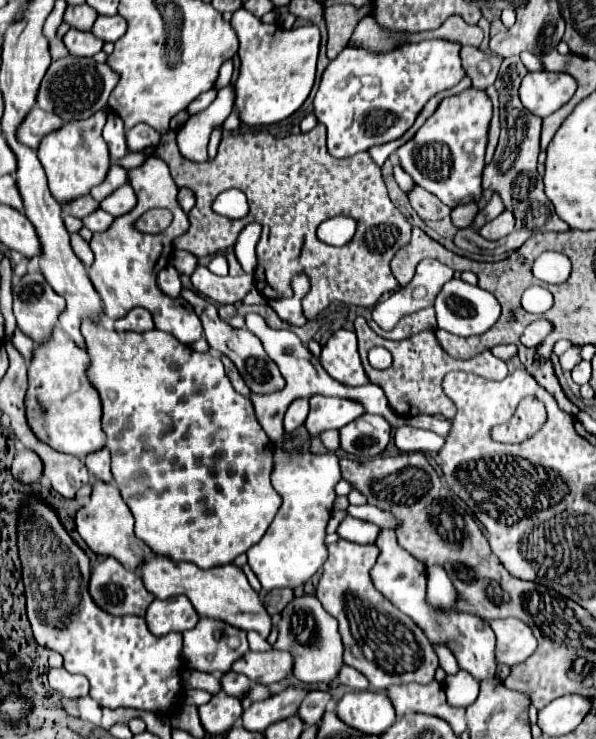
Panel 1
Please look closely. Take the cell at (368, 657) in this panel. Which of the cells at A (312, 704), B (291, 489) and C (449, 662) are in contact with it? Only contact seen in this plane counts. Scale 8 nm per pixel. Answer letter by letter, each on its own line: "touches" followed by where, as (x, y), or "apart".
A: apart
B: touches (326, 559)
C: touches (436, 655)

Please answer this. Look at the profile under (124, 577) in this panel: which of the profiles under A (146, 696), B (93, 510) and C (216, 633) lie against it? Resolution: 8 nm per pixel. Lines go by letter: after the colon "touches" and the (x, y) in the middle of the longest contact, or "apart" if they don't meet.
A: touches (103, 608)
B: touches (122, 564)
C: apart

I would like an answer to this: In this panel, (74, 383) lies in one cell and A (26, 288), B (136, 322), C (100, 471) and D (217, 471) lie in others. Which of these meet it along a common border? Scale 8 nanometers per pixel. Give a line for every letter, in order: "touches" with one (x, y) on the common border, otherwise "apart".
A: touches (48, 335)
B: apart
C: touches (93, 451)
D: touches (98, 394)

